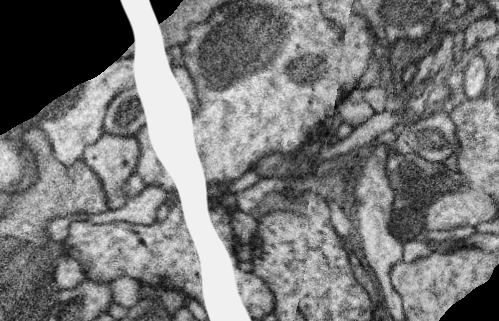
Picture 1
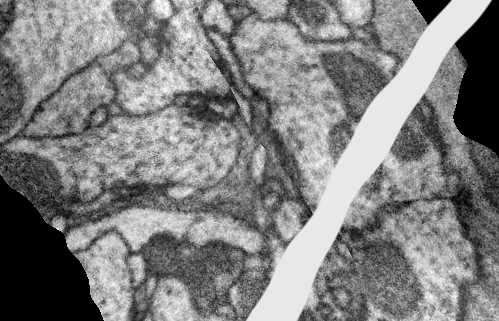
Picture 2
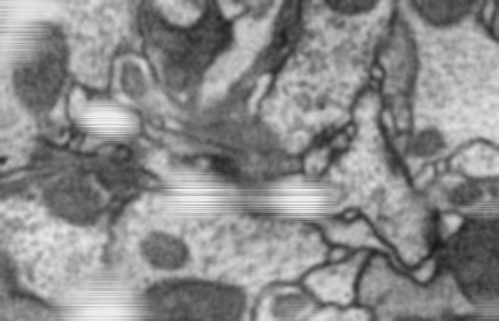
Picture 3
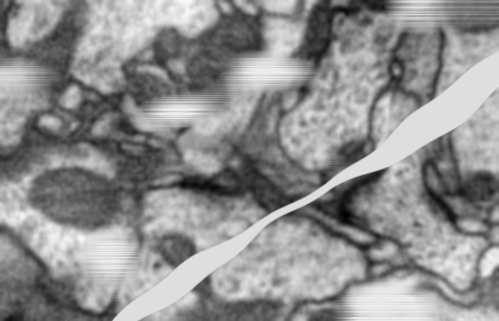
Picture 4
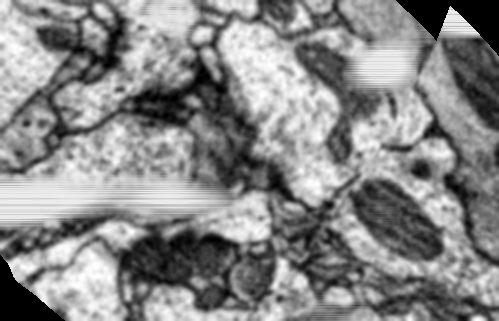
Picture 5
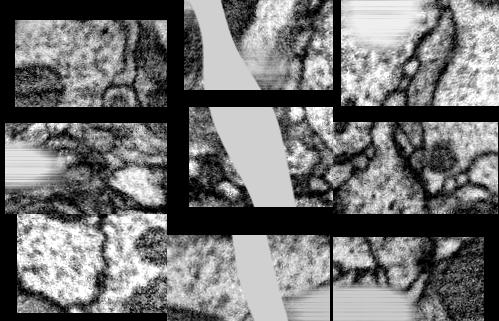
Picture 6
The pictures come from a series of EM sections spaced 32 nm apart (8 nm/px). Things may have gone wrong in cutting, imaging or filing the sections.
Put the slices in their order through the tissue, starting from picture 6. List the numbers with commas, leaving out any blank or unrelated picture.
6, 3, 1, 2, 4, 5

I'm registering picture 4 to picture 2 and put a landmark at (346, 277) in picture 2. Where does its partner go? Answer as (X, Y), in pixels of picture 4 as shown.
(144, 163)

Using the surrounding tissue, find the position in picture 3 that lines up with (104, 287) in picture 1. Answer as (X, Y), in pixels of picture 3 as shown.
(434, 193)

